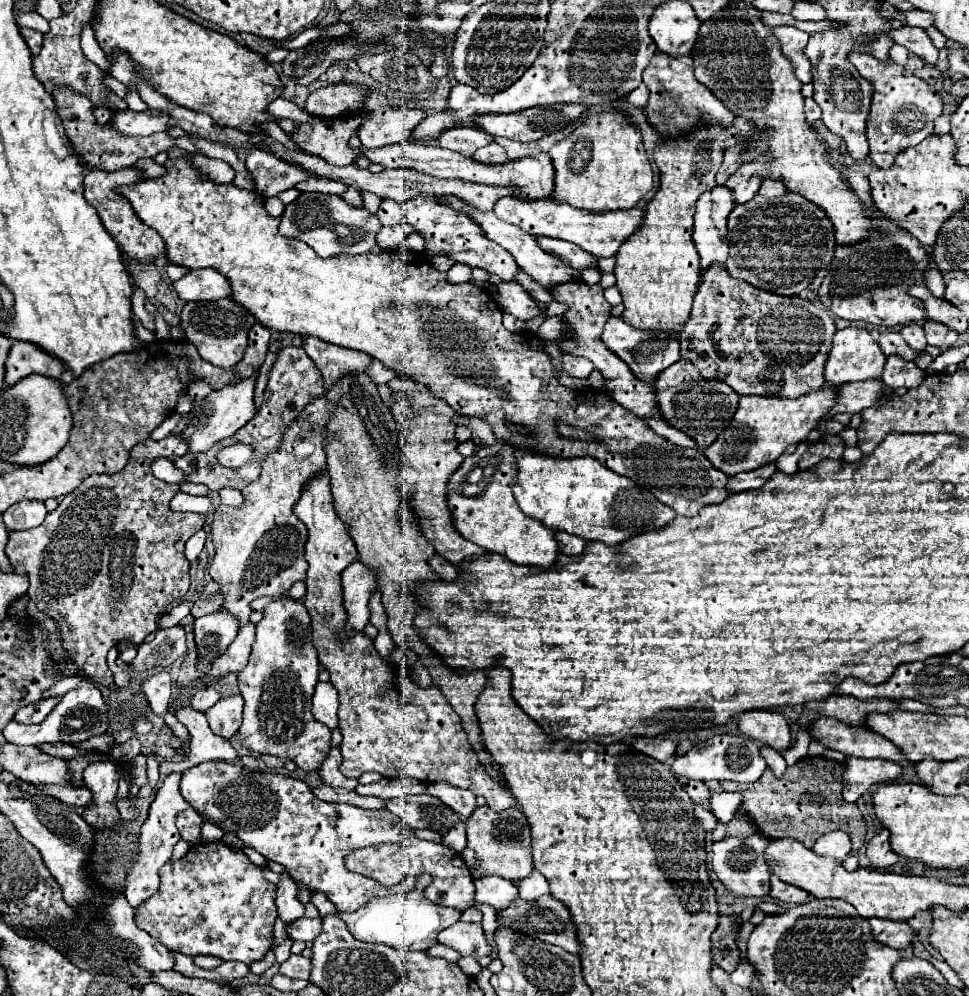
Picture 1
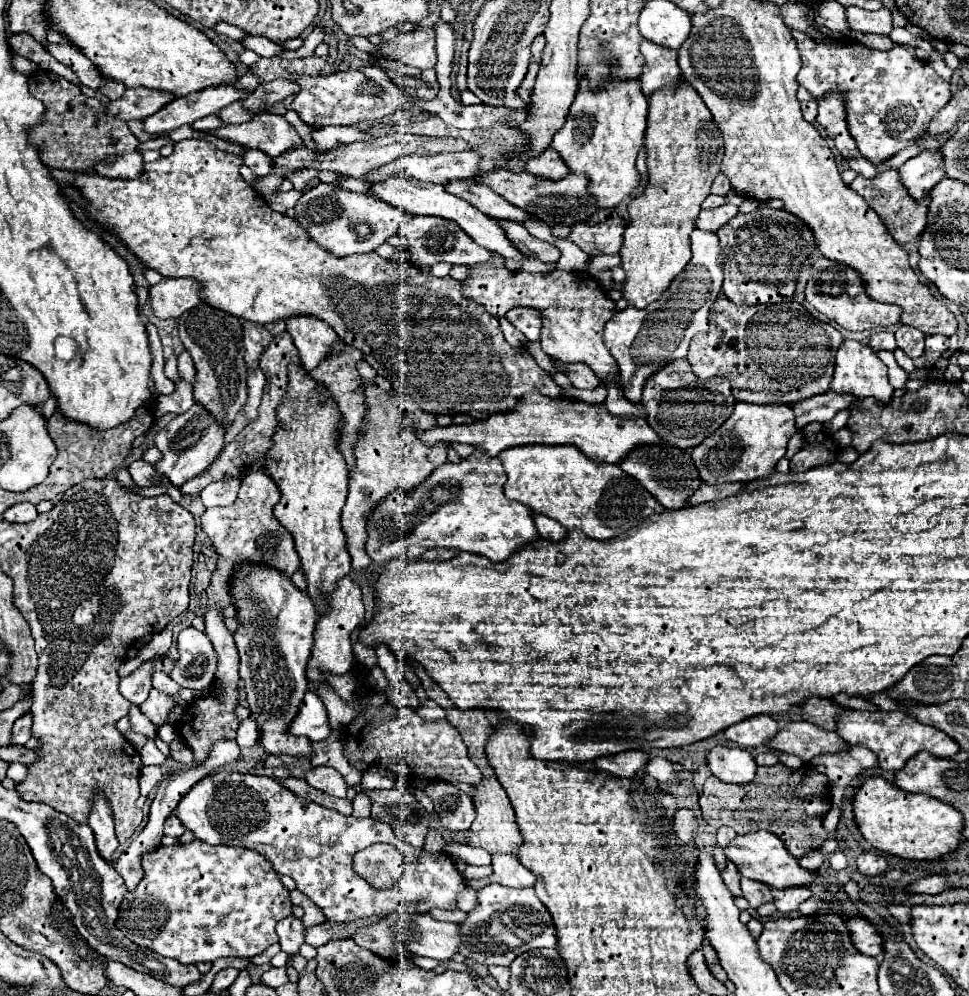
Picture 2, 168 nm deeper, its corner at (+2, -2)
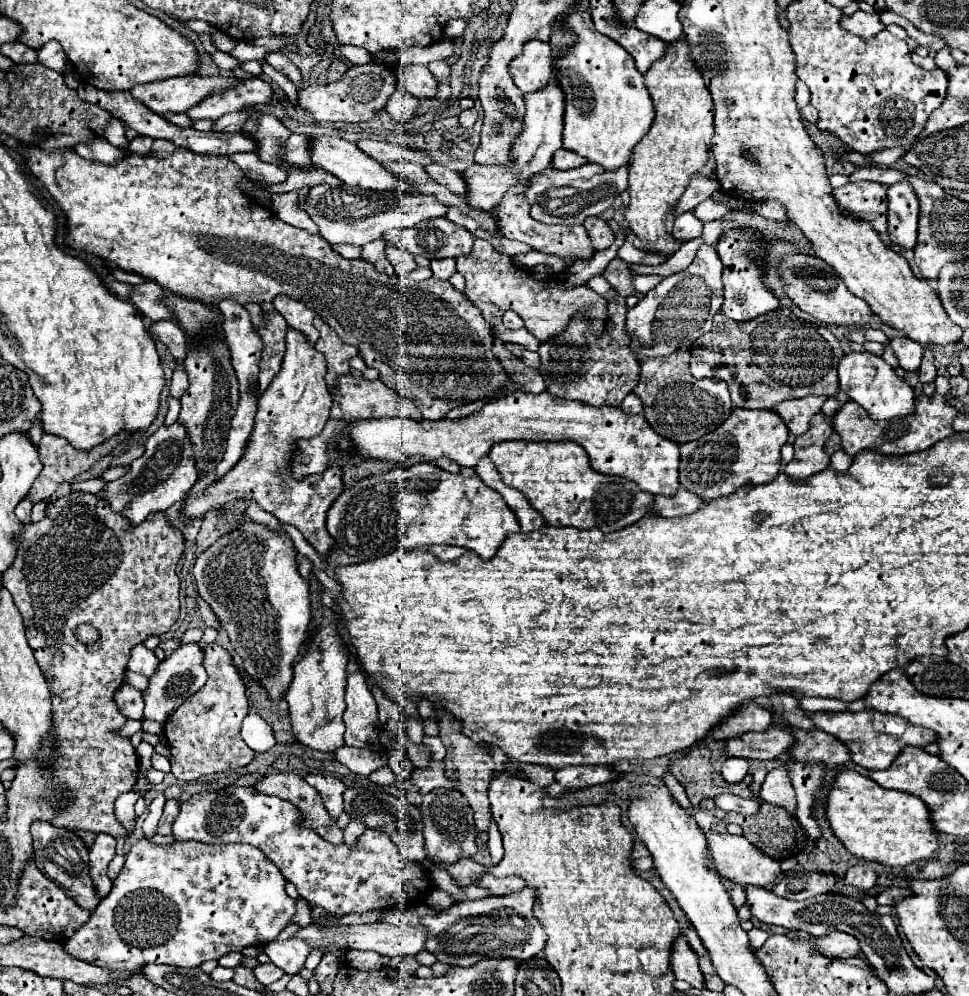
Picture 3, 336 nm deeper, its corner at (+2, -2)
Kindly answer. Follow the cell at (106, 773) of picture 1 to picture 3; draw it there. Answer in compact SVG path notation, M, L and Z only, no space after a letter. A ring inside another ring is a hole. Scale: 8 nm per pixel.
M96 834L94 844L90 846L90 876L94 880L98 896L106 896L112 888L108 878L108 862L116 854L116 838L110 834Z

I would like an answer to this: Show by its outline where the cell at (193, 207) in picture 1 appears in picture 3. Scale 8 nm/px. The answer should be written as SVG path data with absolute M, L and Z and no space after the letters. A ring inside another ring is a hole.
M28 148L26 152L28 158L28 168L32 170L34 176L38 176L44 186L48 188L48 192L52 194L52 198L60 204L60 208L64 210L66 218L68 218L68 246L76 248L76 250L84 250L84 252L94 252L100 258L116 264L118 268L126 270L126 272L136 272L160 286L164 286L166 290L190 298L190 300L198 300L202 304L218 304L222 300L234 300L236 304L244 306L248 302L272 302L278 294L288 294L296 300L302 300L308 308L312 308L338 336L342 342L356 346L360 350L360 356L364 358L366 366L372 366L380 372L380 380L390 386L392 390L396 390L400 396L412 400L418 410L422 412L422 418L428 420L440 420L446 416L448 410L452 408L460 408L468 402L476 402L476 400L484 400L484 398L494 398L500 392L514 392L516 382L510 378L508 372L504 372L500 360L494 356L492 352L492 328L490 322L486 322L486 318L478 312L478 308L474 304L470 304L470 300L458 292L448 280L440 280L440 278L430 278L424 282L410 282L408 278L400 278L400 276L386 276L382 272L378 272L370 262L366 260L348 260L342 258L338 252L332 250L332 246L322 240L322 236L318 234L310 234L308 230L290 226L286 222L282 222L278 216L272 214L272 210L256 204L254 198L250 198L242 188L240 188L240 180L244 178L244 172L240 166L236 166L230 158L226 156L202 156L202 154L194 154L186 148L176 148L176 152L170 158L158 160L154 156L138 156L138 154L128 154L126 160L122 160L116 166L106 166L106 164L94 164L90 160L84 160L82 156L78 156L76 152L42 152L40 148Z

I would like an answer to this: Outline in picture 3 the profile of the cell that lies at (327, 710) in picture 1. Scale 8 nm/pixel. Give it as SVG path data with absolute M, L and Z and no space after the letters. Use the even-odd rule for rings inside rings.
M250 712L242 722L242 740L254 752L266 752L274 746L274 728L266 718Z

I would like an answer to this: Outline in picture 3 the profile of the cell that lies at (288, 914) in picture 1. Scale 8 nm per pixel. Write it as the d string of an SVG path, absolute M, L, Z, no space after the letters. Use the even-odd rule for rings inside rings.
M288 938L288 940L276 940L266 944L264 952L268 954L270 962L282 968L286 974L298 974L300 968L304 966L310 948L306 948L304 940Z

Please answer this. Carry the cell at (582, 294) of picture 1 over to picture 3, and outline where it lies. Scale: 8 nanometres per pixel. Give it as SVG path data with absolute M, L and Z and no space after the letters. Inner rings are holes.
M482 238L474 240L474 250L470 256L460 256L456 260L456 270L466 278L466 296L476 308L482 310L484 318L496 326L506 310L514 310L522 316L528 332L532 332L540 342L552 340L564 332L572 320L572 314L582 312L584 322L590 324L594 336L604 330L608 302L598 296L588 286L568 288L564 280L536 280L532 274L512 262L510 256L494 250L494 246Z

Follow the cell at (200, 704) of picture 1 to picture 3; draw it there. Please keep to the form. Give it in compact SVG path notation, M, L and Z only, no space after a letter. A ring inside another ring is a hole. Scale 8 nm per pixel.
M198 642L182 644L172 652L170 658L160 662L158 672L150 678L150 686L144 692L144 700L146 700L144 718L164 724L164 720L180 706L180 700L186 700L194 692L198 692L206 684L206 680L208 680L208 674L204 668L204 650L200 648L200 644Z

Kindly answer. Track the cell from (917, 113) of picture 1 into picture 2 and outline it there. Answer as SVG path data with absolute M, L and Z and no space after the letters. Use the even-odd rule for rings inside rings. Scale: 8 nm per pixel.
M792 30L792 36L798 44L798 50L802 54L802 68L798 72L798 84L804 86L814 100L822 100L828 92L840 92L846 100L846 122L850 136L856 140L856 146L864 158L868 158L872 164L882 164L890 156L894 156L898 150L914 144L918 138L924 136L926 124L934 118L934 112L946 104L952 96L950 82L940 78L928 62L918 60L906 46L894 44L892 50L872 50L858 44L842 44L842 46L820 46L814 38L810 38L804 32Z

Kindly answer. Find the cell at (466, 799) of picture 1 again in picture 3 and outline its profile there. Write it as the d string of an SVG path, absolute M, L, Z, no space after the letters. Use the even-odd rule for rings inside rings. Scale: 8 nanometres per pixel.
M436 788L430 794L424 796L420 804L422 820L424 820L424 838L426 838L426 862L428 868L430 862L436 864L448 864L456 862L460 858L472 856L476 852L476 826L472 818L472 808L466 804L466 798L458 790L446 790Z

